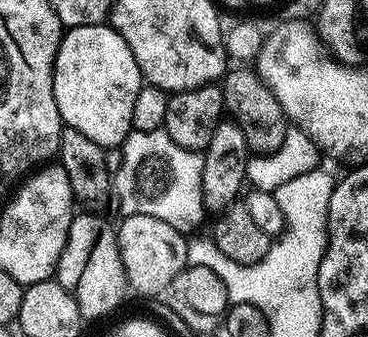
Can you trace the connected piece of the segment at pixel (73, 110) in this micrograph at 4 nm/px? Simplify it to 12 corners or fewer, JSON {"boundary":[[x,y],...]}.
{"boundary":[[110,24],[59,41],[64,127],[122,147],[145,79]]}

